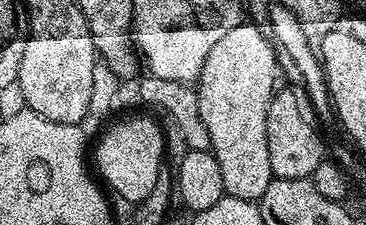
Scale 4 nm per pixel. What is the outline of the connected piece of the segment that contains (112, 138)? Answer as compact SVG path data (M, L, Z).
M136 116L133 120L120 120L96 144L96 168L100 171L99 179L107 185L115 195L126 198L137 205L154 190L158 182L158 174L164 164L164 136L160 128L152 120L144 116Z

